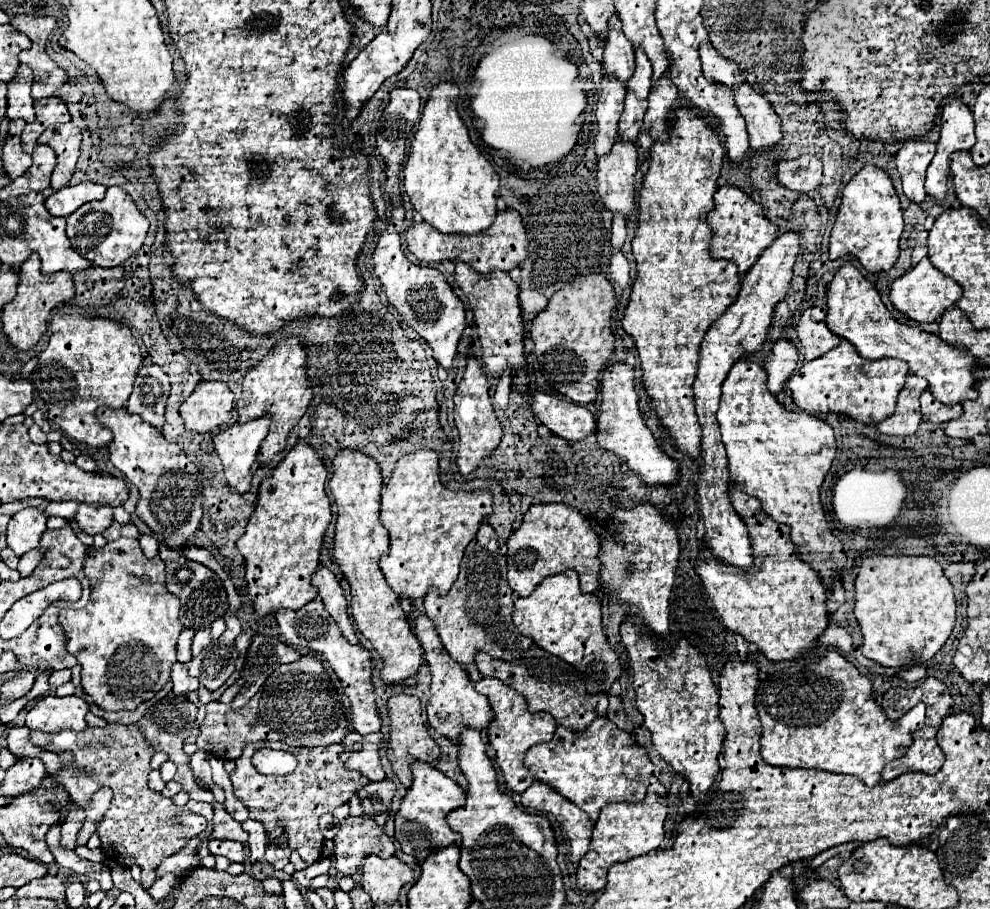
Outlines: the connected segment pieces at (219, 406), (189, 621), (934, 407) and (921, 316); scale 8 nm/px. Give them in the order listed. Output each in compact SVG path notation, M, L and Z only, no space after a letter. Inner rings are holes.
M201 380L193 394L179 406L185 428L199 434L219 432L229 426L233 410L233 392L225 382Z
M163 550L163 552L167 554L167 558L163 556L165 572L167 572L167 588L171 594L175 594L181 600L179 616L183 620L183 626L199 630L201 626L209 626L219 616L225 616L229 606L227 606L227 594L225 594L225 588L223 588L223 582L219 580L219 576L213 570L209 570L207 566L187 560L177 550Z
M927 390L927 392L923 392L923 396L921 396L921 412L923 412L923 418L925 418L925 420L929 420L929 422L933 422L933 424L945 424L945 422L949 422L949 420L959 418L959 416L963 414L963 408L961 408L961 404L951 404L951 406L947 406L947 404L939 402L939 400Z
M923 258L911 272L897 278L891 286L889 300L891 304L909 320L915 322L935 322L943 316L947 308L951 308L961 298L961 288L955 280L945 276L941 270L937 270L929 258Z

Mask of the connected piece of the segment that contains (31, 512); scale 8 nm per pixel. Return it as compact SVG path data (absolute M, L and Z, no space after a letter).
M25 508L17 512L7 528L7 544L17 554L23 556L25 552L37 548L43 532L47 530L47 514L39 508Z

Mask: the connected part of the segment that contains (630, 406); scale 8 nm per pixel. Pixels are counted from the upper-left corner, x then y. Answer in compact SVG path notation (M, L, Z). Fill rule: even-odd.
M625 362L603 368L603 374L599 376L599 388L601 388L601 408L597 416L599 426L595 432L599 446L625 458L631 470L637 472L647 484L671 484L673 480L677 480L679 478L677 462L661 452L661 448L655 442L655 436L649 432L645 420L641 418L637 392L633 384L633 368Z

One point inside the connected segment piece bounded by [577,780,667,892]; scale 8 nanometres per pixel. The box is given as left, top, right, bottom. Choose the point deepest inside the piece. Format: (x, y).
(624, 831)

